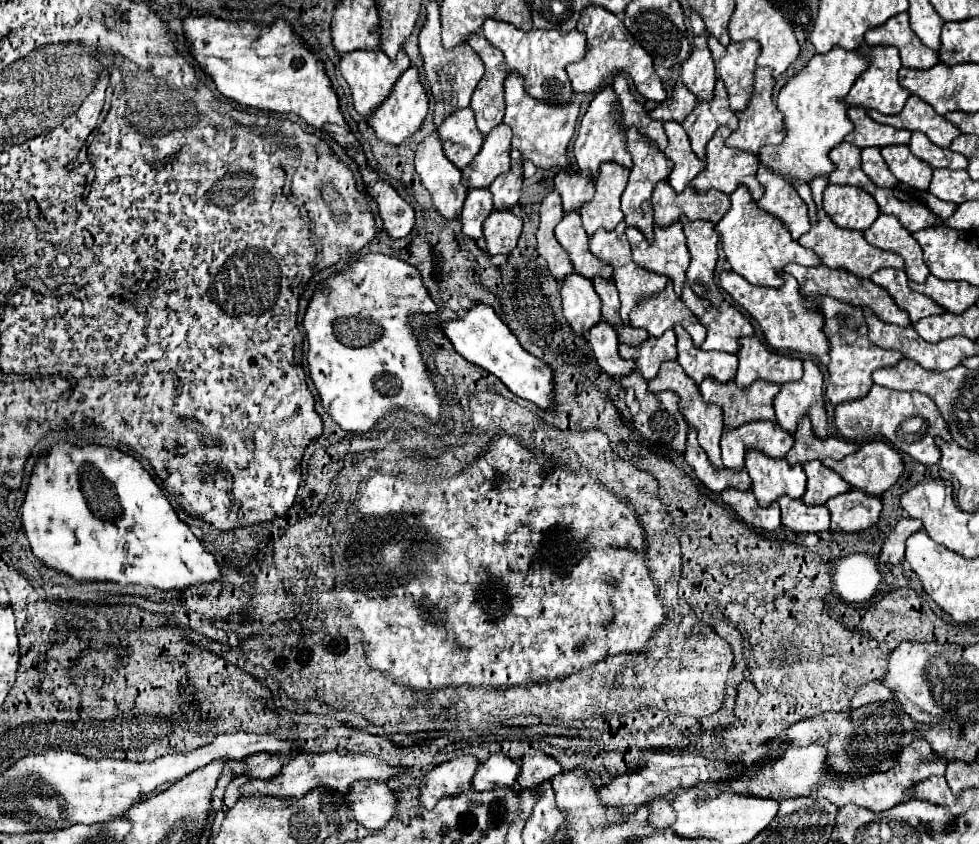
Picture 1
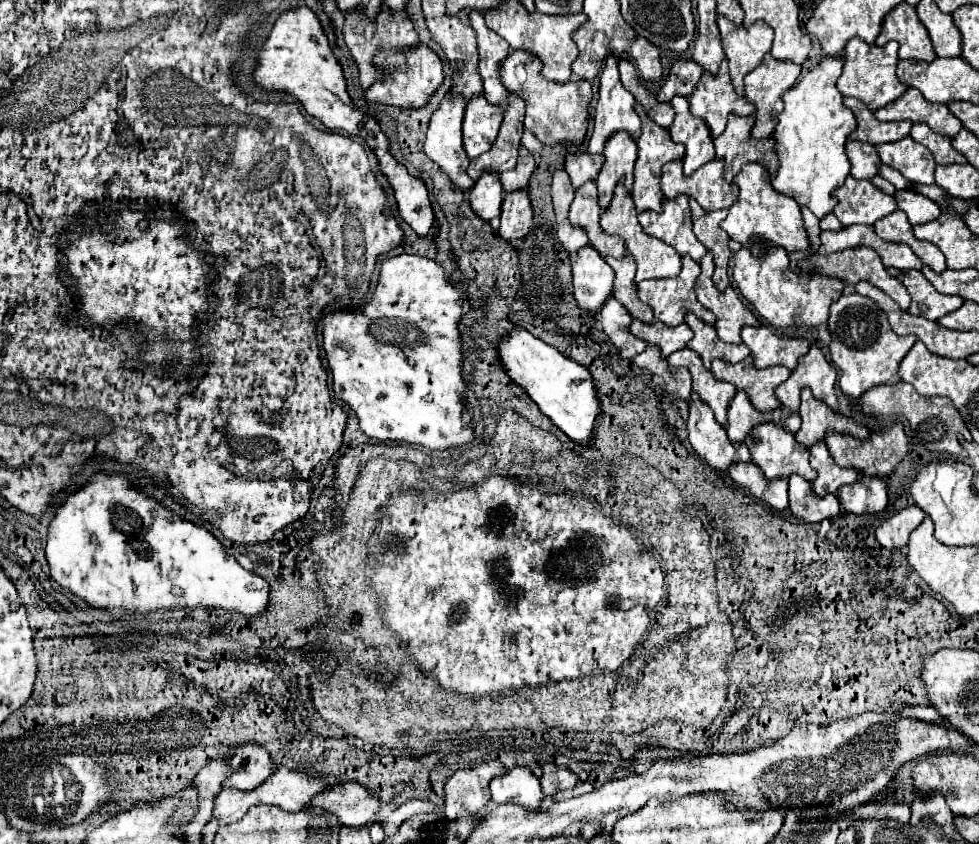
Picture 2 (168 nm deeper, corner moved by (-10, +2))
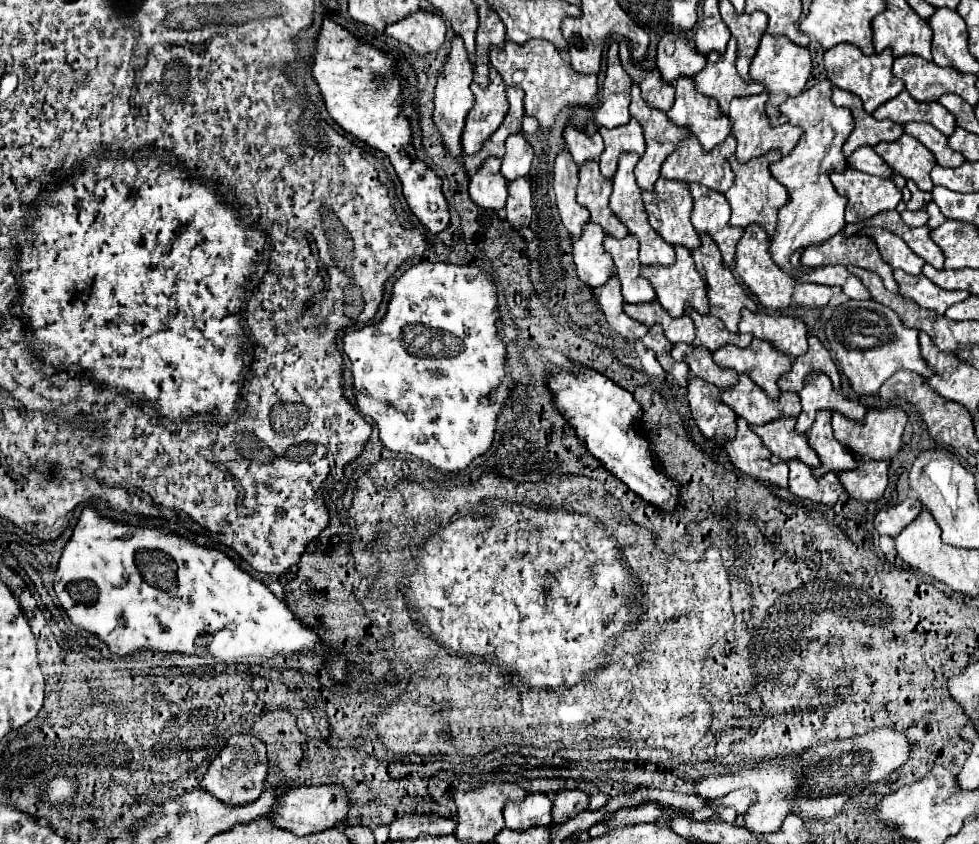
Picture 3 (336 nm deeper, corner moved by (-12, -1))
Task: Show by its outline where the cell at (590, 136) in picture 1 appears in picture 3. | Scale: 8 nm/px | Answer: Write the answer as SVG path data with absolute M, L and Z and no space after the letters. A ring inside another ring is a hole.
M612 41L608 49L608 69L606 69L606 79L602 85L600 109L594 111L594 117L590 125L586 127L586 135L592 137L602 127L614 129L630 121L630 113L628 113L630 87L632 87L632 81L622 69L620 59L618 59L618 43Z

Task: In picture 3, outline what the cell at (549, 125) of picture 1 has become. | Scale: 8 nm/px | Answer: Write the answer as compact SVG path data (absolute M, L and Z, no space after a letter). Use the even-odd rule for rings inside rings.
M530 39L524 45L514 45L512 41L506 41L502 49L490 51L490 63L502 75L506 85L518 85L524 89L526 115L534 117L544 131L550 131L550 127L556 123L558 113L562 113L564 109L584 107L594 111L598 91L596 75L576 73L570 65L566 65L558 49L544 39Z

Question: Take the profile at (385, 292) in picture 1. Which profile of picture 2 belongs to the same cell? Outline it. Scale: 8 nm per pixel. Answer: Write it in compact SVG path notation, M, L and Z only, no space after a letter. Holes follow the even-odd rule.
M400 254L394 258L388 258L382 262L382 270L380 270L380 278L374 290L374 298L368 302L368 306L364 306L360 312L332 312L324 318L324 350L326 350L326 358L330 362L330 370L334 376L334 394L336 398L340 398L342 402L346 402L358 416L360 420L360 428L366 432L368 438L378 438L380 442L392 440L392 442L408 442L408 444L420 444L426 446L430 450L446 450L452 446L464 446L468 442L474 440L474 422L466 422L462 416L462 394L468 390L466 388L466 380L462 378L462 362L464 362L464 352L462 352L462 342L460 342L460 318L464 314L470 312L470 300L468 300L468 290L464 288L456 288L444 268L440 264L436 264L430 258L422 258L422 256L412 256L412 254Z

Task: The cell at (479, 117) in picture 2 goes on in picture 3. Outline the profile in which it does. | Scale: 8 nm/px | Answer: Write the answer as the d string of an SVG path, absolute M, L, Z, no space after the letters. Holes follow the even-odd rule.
M490 69L488 89L472 83L472 93L476 103L466 117L466 127L462 133L462 147L466 155L474 155L484 147L486 139L490 139L490 135L502 125L508 107L506 83L494 69Z

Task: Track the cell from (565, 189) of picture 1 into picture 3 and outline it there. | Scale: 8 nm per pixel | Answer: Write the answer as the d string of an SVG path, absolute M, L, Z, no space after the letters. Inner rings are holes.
M572 125L566 127L564 139L566 139L568 151L570 151L572 159L576 161L576 165L586 163L588 159L598 159L602 155L602 151L604 151L604 143L602 143L600 135L586 137L584 133L576 131Z

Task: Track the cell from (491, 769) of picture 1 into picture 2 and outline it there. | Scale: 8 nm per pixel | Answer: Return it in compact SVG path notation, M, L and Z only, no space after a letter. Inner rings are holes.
M512 768L506 776L492 780L492 800L496 804L518 804L528 812L540 810L544 800L538 778L526 768Z

